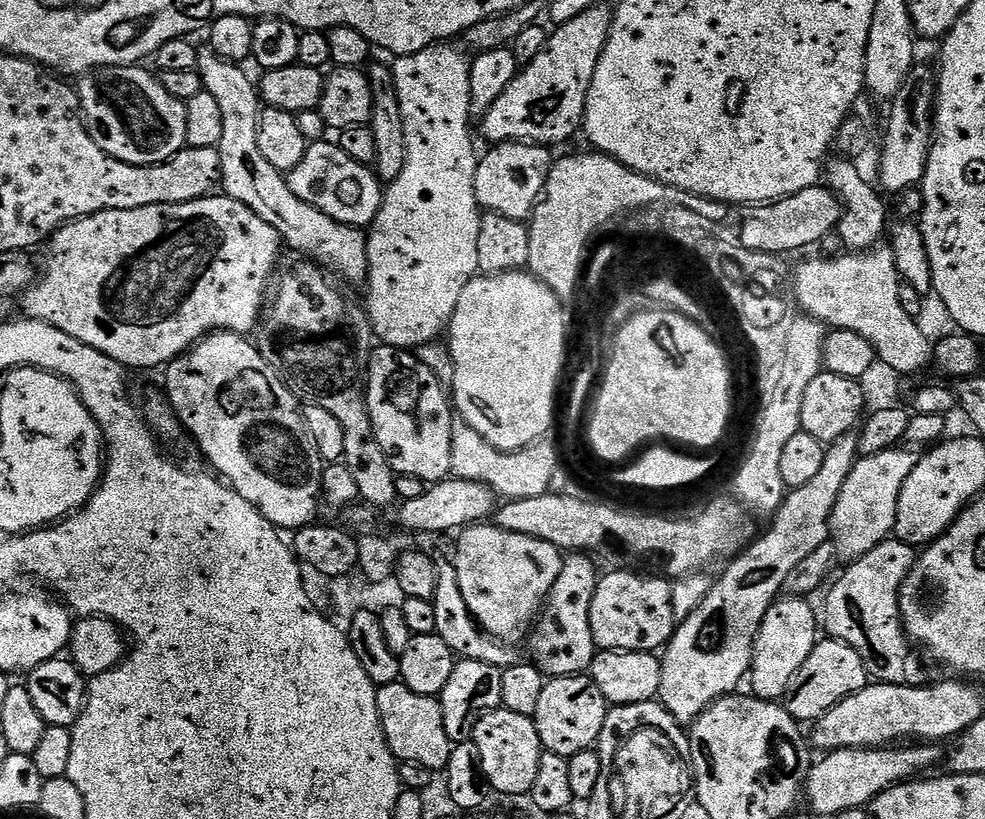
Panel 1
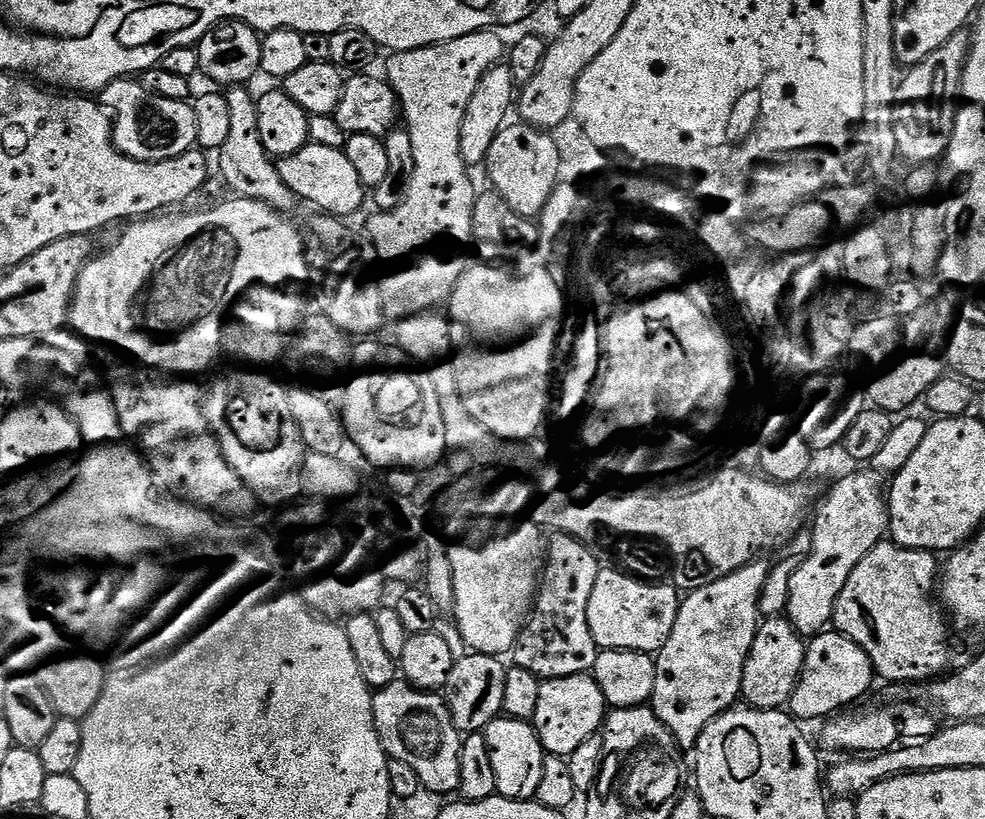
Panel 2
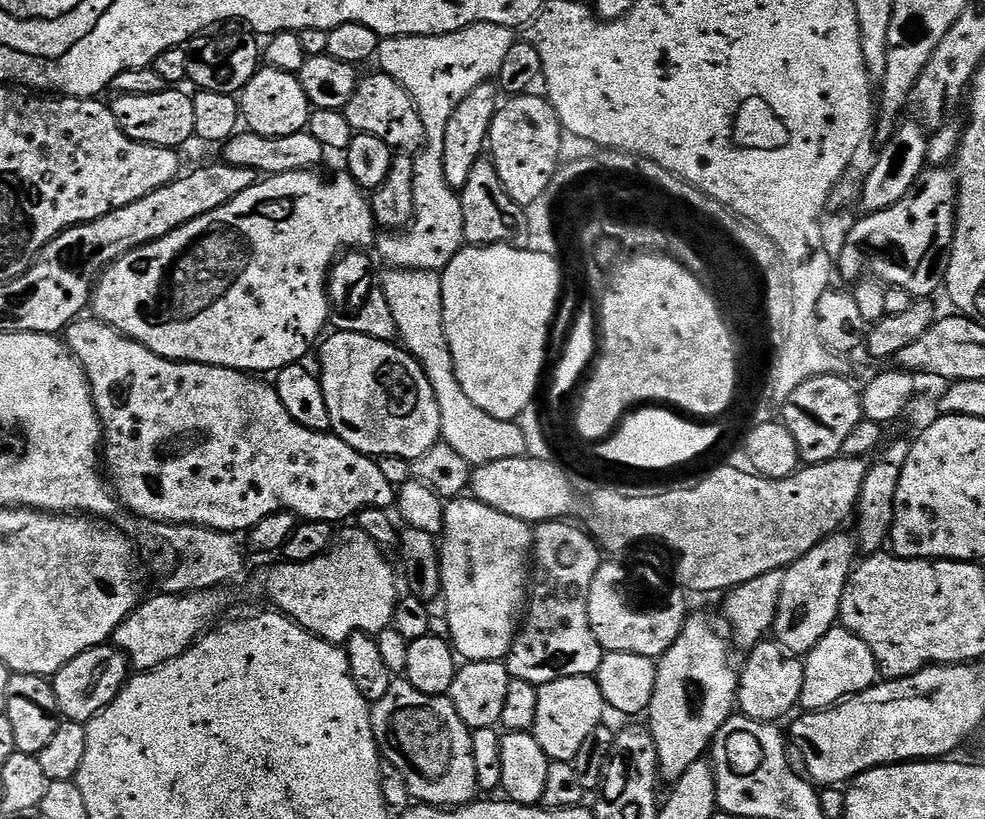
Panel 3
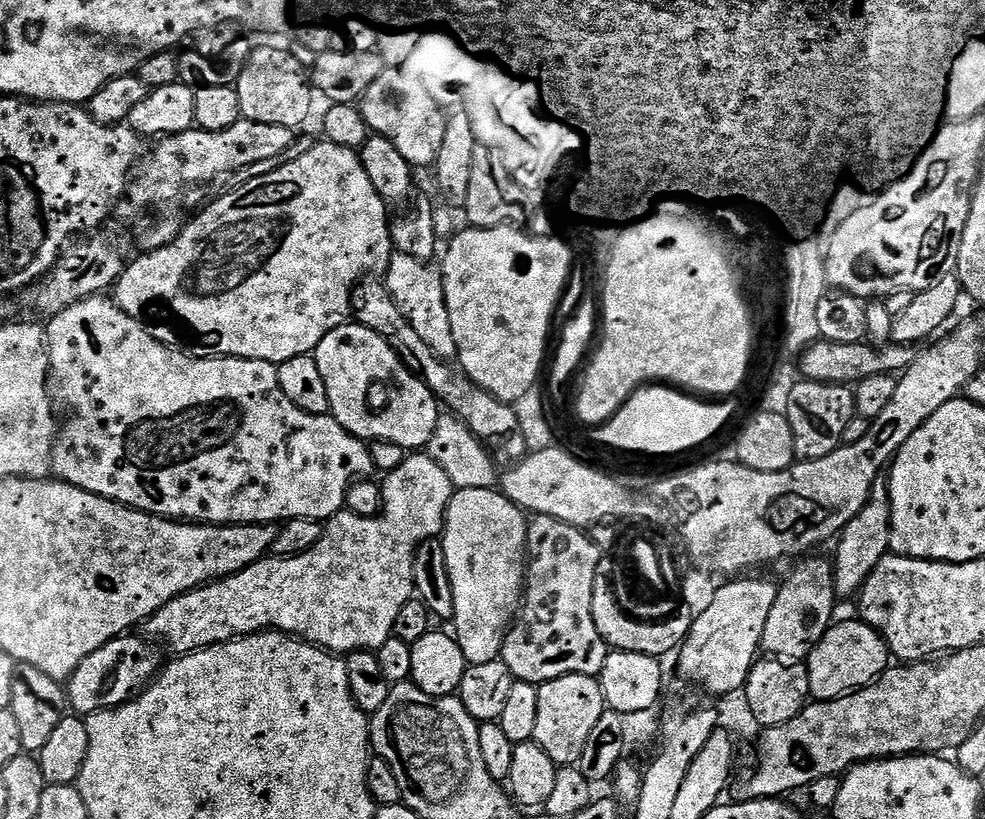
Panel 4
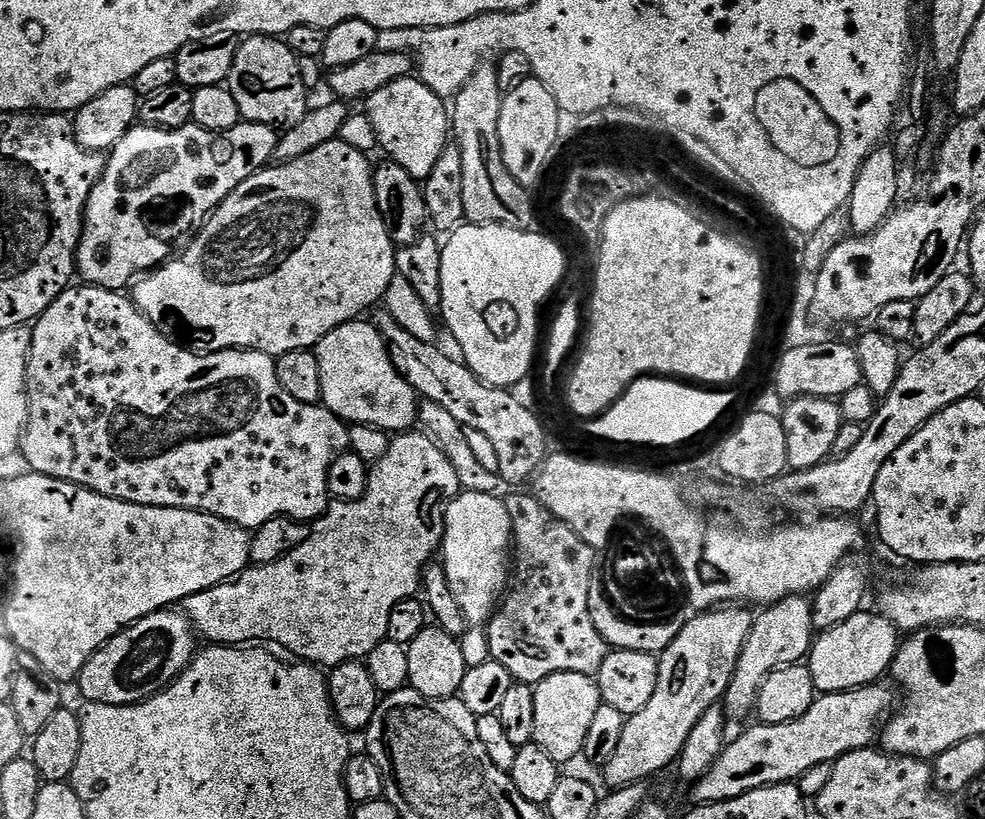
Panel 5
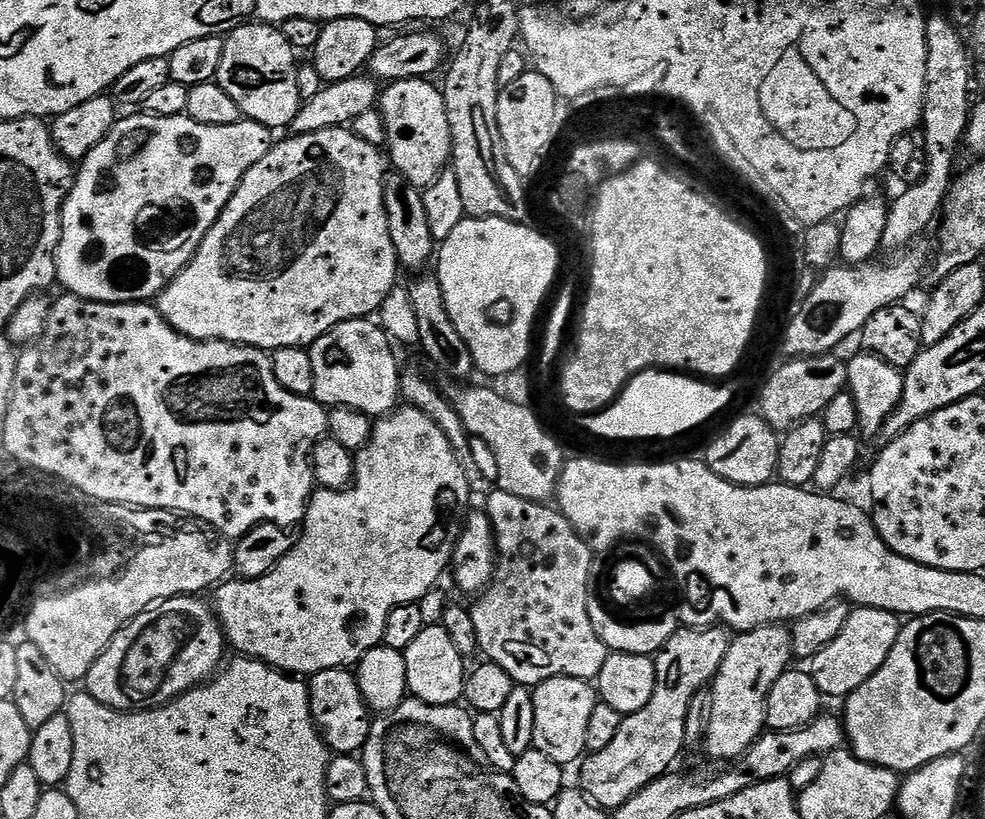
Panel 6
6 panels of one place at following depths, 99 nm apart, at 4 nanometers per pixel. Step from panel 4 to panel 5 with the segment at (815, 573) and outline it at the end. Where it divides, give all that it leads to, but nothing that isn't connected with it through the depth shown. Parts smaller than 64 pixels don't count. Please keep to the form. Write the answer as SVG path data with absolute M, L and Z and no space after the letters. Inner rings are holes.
M794 596L790 600L779 600L776 604L769 604L763 609L761 616L757 615L752 622L750 638L746 638L746 646L742 646L742 654L738 658L738 666L734 670L734 678L730 682L728 692L722 701L729 717L744 716L756 707L756 695L760 693L762 682L771 672L786 668L789 664L801 663L812 651L814 629L812 626L812 605L804 596Z

